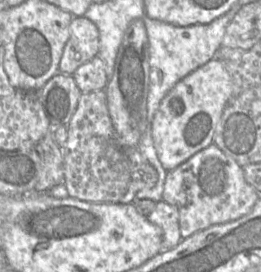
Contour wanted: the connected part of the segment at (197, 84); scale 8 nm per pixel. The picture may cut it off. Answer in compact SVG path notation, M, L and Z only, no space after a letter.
M216 57L197 68L162 99L151 125L157 157L166 171L187 161L198 151L213 143L215 128L233 91L232 78Z

